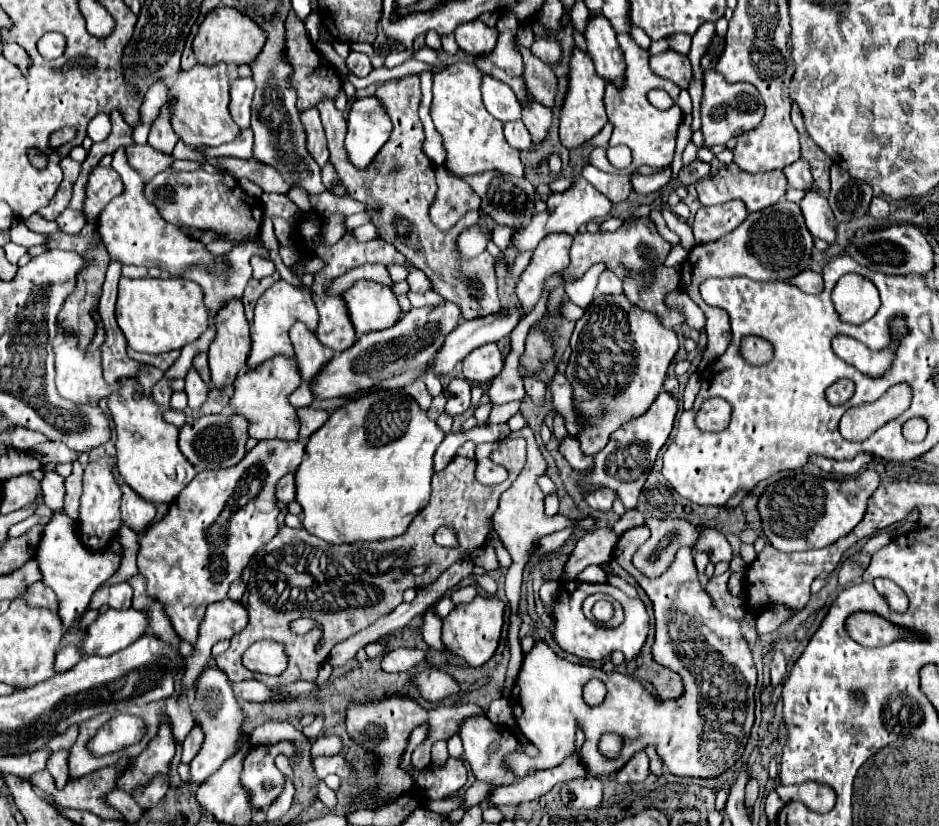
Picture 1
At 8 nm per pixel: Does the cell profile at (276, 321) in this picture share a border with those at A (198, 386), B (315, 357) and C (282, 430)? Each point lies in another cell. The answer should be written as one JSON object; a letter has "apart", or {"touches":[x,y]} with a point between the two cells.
{"A":"apart","B":{"touches":[289,330]},"C":{"touches":[268,359]}}

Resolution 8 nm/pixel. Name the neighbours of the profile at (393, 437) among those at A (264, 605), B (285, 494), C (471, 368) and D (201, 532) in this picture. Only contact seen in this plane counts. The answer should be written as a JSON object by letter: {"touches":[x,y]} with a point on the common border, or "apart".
{"A":{"touches":[376,539]},"B":{"touches":[294,487]},"C":"apart","D":{"touches":[303,458]}}

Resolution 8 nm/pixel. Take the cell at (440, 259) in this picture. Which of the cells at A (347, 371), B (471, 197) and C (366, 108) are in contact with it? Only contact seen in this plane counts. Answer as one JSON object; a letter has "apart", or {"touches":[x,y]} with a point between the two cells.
{"A":{"touches":[457,305]},"B":{"touches":[434,202]},"C":{"touches":[381,146]}}

